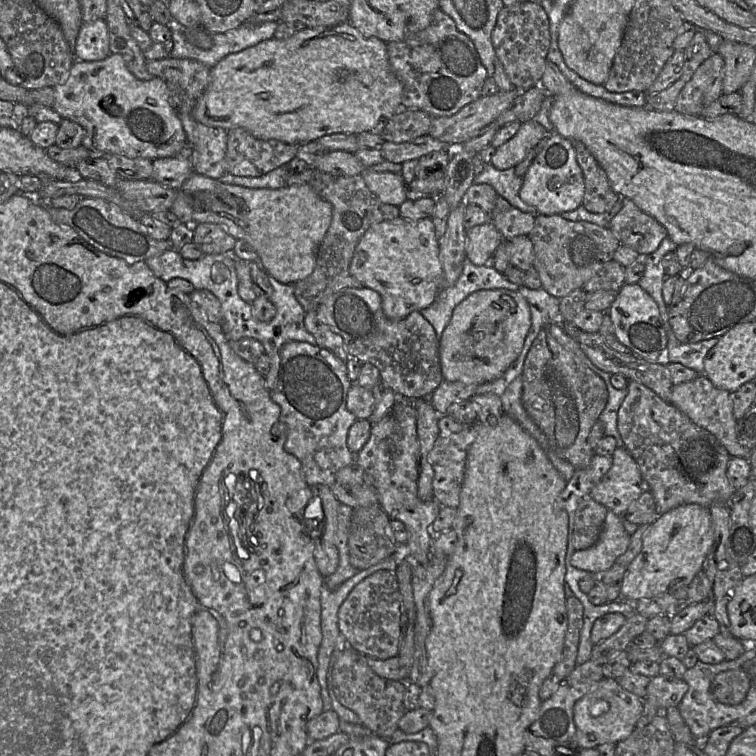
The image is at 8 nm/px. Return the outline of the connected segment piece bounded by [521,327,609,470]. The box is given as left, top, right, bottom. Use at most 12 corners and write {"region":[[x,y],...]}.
{"region":[[544,327],[523,407],[576,470],[609,398],[605,381]]}

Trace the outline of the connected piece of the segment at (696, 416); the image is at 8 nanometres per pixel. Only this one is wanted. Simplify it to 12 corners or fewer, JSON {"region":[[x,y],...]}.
{"region":[[705,375],[673,385],[670,403],[712,433],[731,457],[737,440],[732,399]]}

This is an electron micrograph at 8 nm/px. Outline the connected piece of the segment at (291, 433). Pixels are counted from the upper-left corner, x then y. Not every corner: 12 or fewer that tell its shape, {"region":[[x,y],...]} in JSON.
{"region":[[281,347],[269,394],[309,486],[356,460],[345,362]]}

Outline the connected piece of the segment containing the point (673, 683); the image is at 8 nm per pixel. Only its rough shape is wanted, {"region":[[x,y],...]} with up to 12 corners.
{"region":[[651,678],[644,700],[663,711],[678,707],[689,685],[684,679]]}

